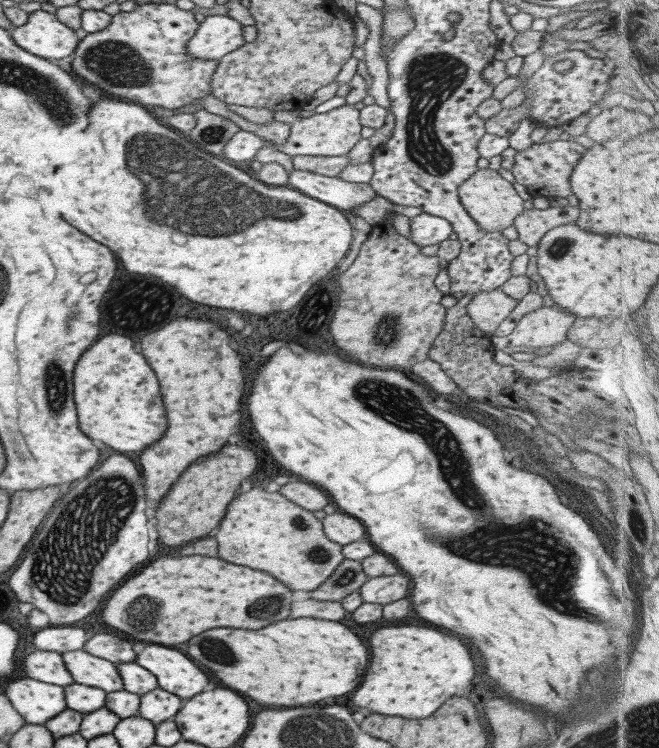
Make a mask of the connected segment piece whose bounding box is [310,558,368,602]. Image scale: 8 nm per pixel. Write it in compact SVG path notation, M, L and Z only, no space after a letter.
M345 558L318 588L310 591L310 598L338 602L358 591L367 580L368 576L363 571L361 561Z

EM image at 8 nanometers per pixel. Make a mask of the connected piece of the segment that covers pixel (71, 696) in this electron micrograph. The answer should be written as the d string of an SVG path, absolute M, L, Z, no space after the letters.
M74 682L63 687L67 708L83 714L102 708L106 702L107 692L96 686L86 686Z

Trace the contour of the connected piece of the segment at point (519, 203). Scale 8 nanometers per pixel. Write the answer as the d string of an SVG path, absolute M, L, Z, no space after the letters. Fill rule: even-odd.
M478 169L458 189L459 201L468 214L488 232L502 231L512 225L515 218L524 211L524 200L508 180L504 179L497 170Z

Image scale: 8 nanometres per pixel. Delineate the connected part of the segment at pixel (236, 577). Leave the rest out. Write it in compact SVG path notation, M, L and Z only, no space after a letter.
M162 556L148 564L140 574L126 580L106 602L102 610L102 620L112 626L110 631L126 634L124 638L134 638L142 642L152 644L166 644L176 646L188 642L192 636L202 634L210 628L244 628L244 630L260 630L268 624L274 624L278 620L286 620L290 614L290 602L292 592L288 586L284 586L280 580L272 578L270 574L264 574L260 570L252 570L246 566L234 566L230 562L208 558L208 556Z

